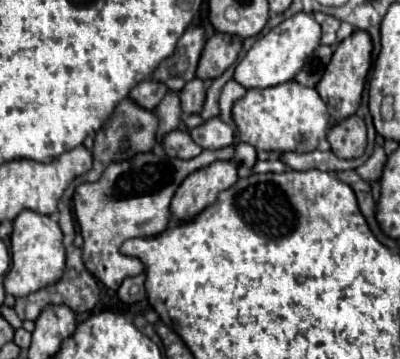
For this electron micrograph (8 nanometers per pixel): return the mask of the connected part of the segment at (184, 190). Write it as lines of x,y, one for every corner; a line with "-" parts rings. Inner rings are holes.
216,161
204,169
194,171
178,187
170,203
170,213
178,223
192,221
204,207
212,205
220,191
232,187
238,181
232,161

